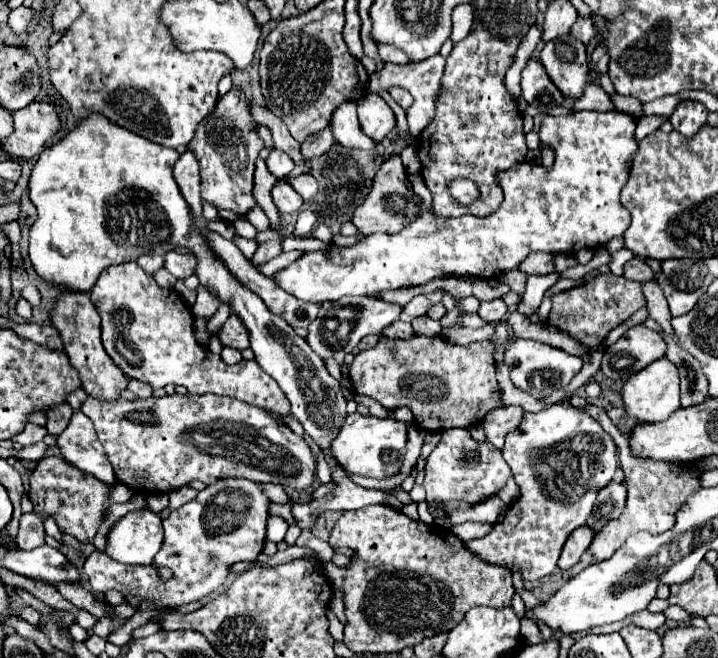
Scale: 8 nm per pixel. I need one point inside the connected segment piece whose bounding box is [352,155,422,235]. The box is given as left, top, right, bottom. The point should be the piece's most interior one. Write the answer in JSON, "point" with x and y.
{"point":[392,204]}

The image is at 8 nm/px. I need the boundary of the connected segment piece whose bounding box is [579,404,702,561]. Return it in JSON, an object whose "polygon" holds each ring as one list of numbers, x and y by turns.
{"polygon":[[588,404,579,407,579,409,599,421,602,428,617,444,619,465,620,469,624,471,624,485,628,489,626,507,624,507,622,515,618,519,610,519,610,523,594,537,594,541,590,545,592,559,604,561,604,559,610,559,620,549,620,545,626,541,626,537,632,535,634,531,650,531,650,533,668,531,674,525,674,511,678,509,678,503,682,503,682,499,686,499,686,495,690,495,690,491,696,491,700,487,702,471,698,471,698,467,694,463,690,463,686,467,678,467,678,465,672,465,672,463,664,463,664,465,654,463,652,459,634,459,630,455,628,436,622,435,618,431,619,429,611,423,612,421,603,408]]}

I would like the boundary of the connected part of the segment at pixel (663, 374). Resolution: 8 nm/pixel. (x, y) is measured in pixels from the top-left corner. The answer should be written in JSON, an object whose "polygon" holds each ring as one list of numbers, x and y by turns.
{"polygon":[[658,359,658,361,650,363,648,367,644,367,642,371,630,375,620,389,620,395,622,395,622,401,624,401,624,411,632,419,644,421,644,423,668,419,668,415,680,407,678,371,668,359]]}

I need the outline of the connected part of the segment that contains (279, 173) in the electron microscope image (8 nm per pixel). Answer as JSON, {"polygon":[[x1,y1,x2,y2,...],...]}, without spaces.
{"polygon":[[272,149,270,155,268,155,268,159,266,159,266,167,268,167,268,171,270,171,274,177,282,179,282,177,286,177,286,175,294,169,294,161,292,161,284,151]]}

